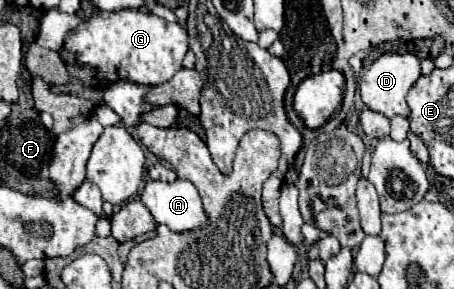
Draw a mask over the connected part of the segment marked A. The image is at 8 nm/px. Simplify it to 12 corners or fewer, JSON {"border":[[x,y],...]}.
{"border":[[186,179],[146,181],[140,201],[178,233],[208,221]]}

